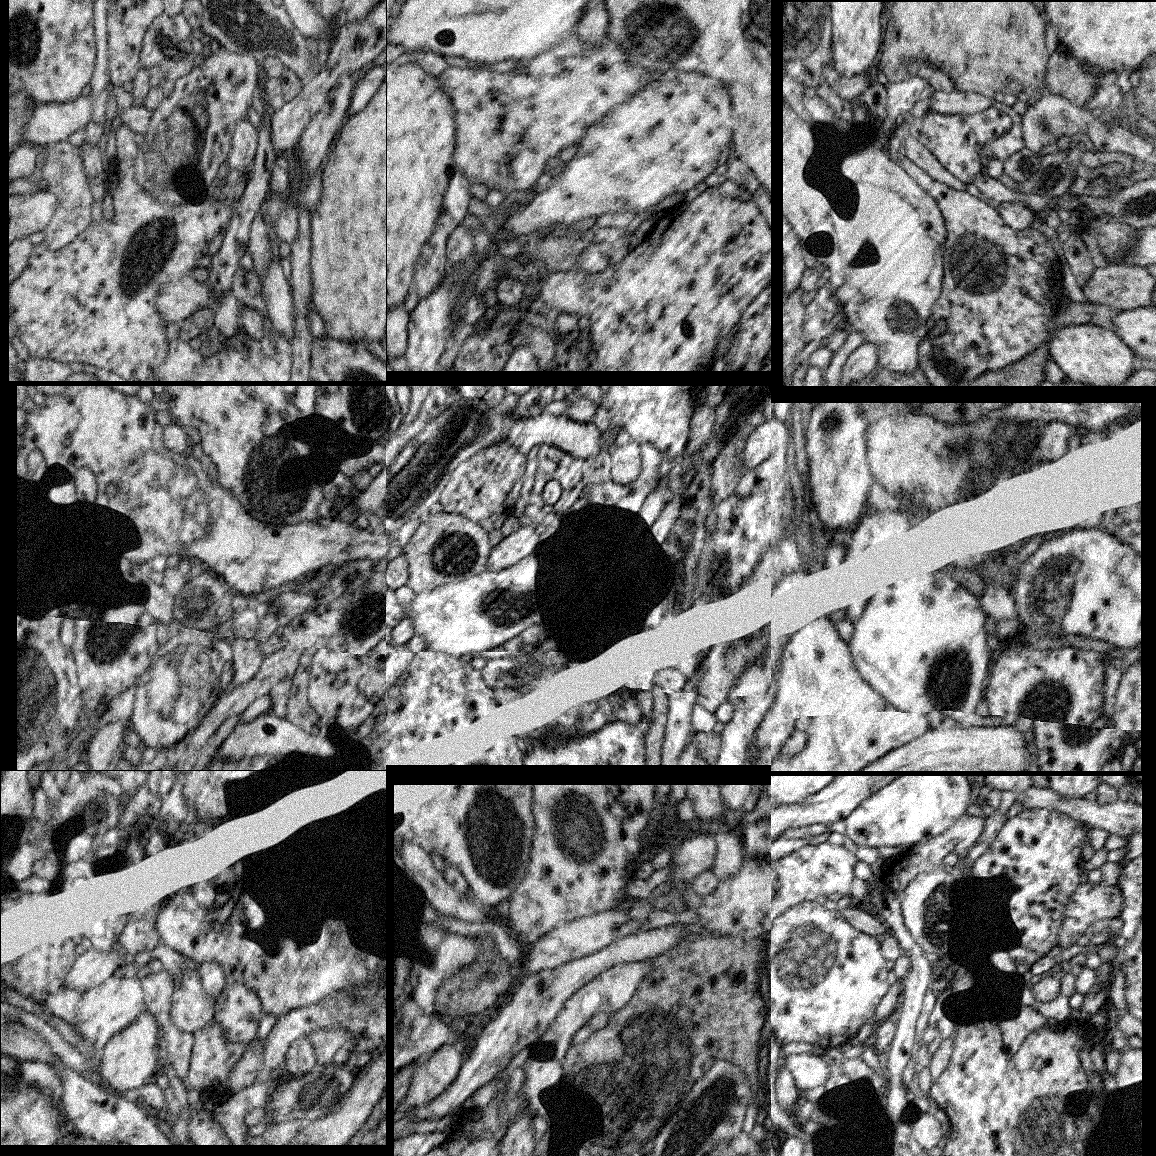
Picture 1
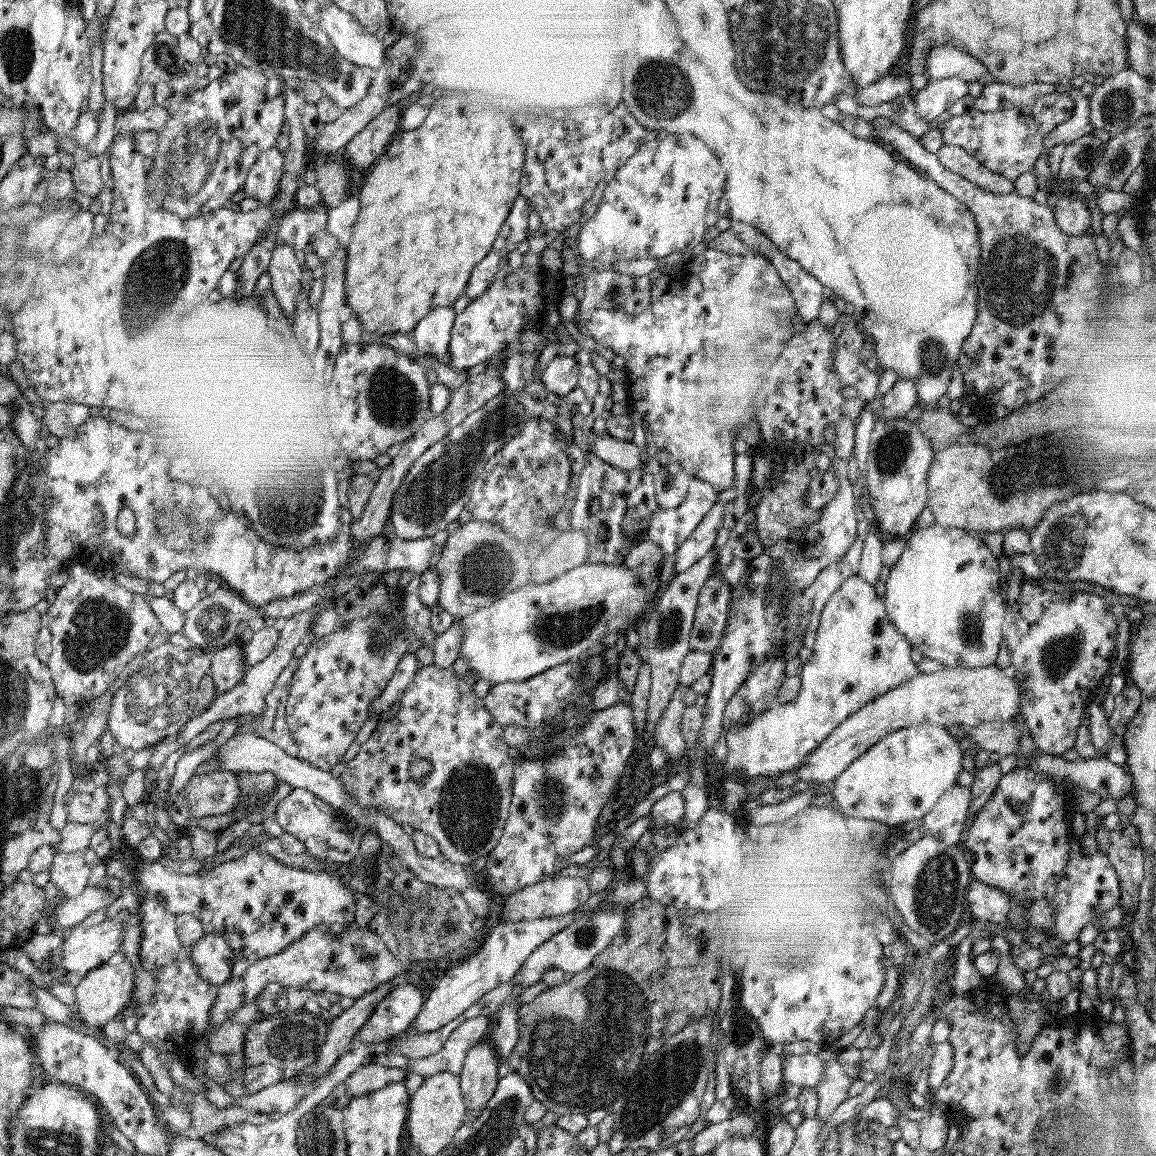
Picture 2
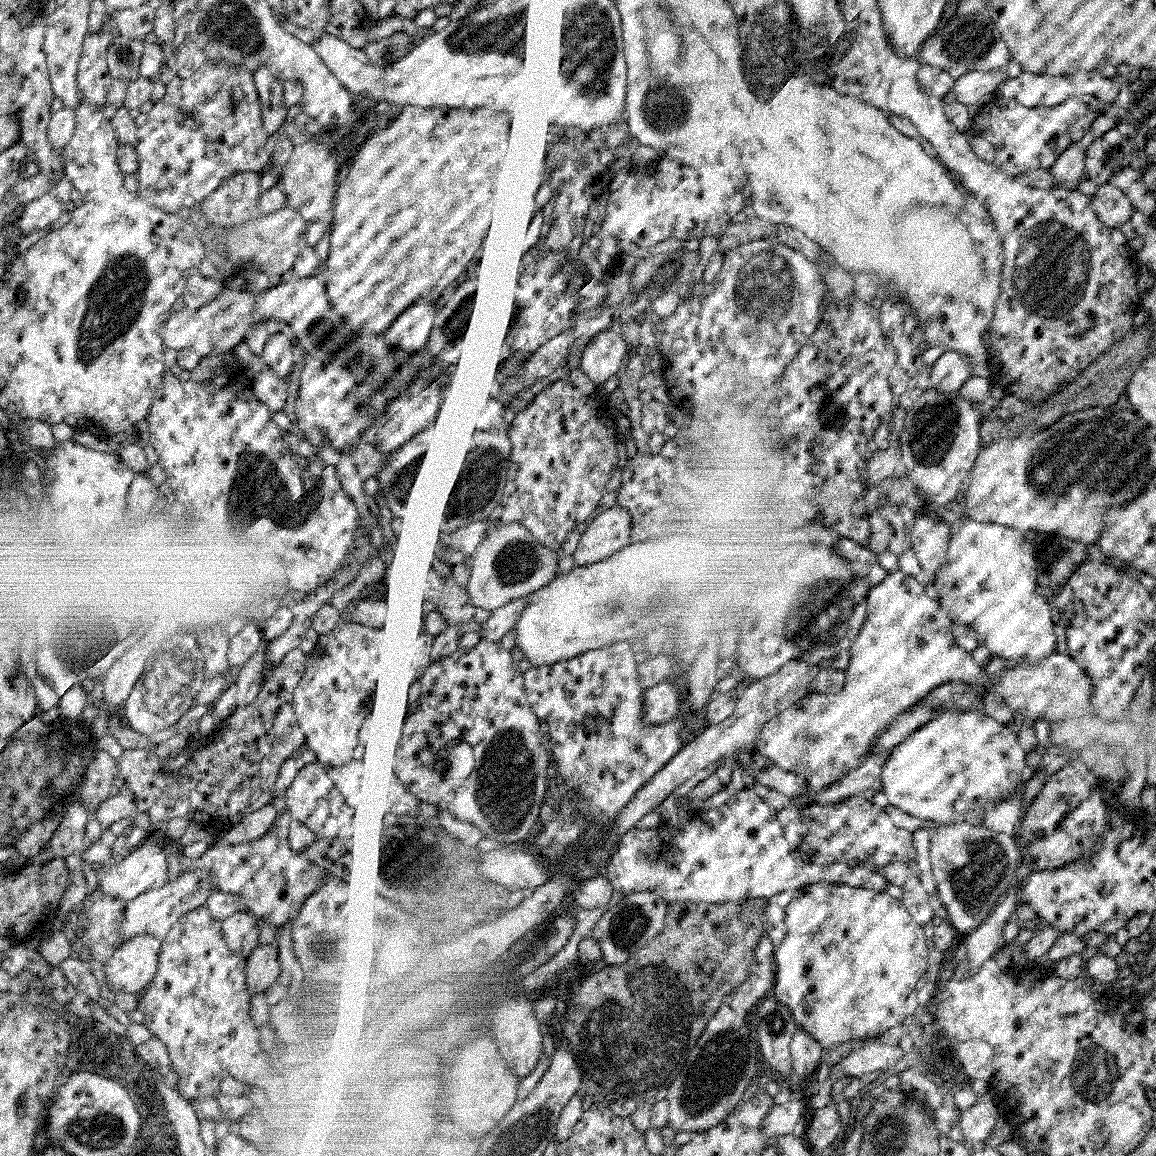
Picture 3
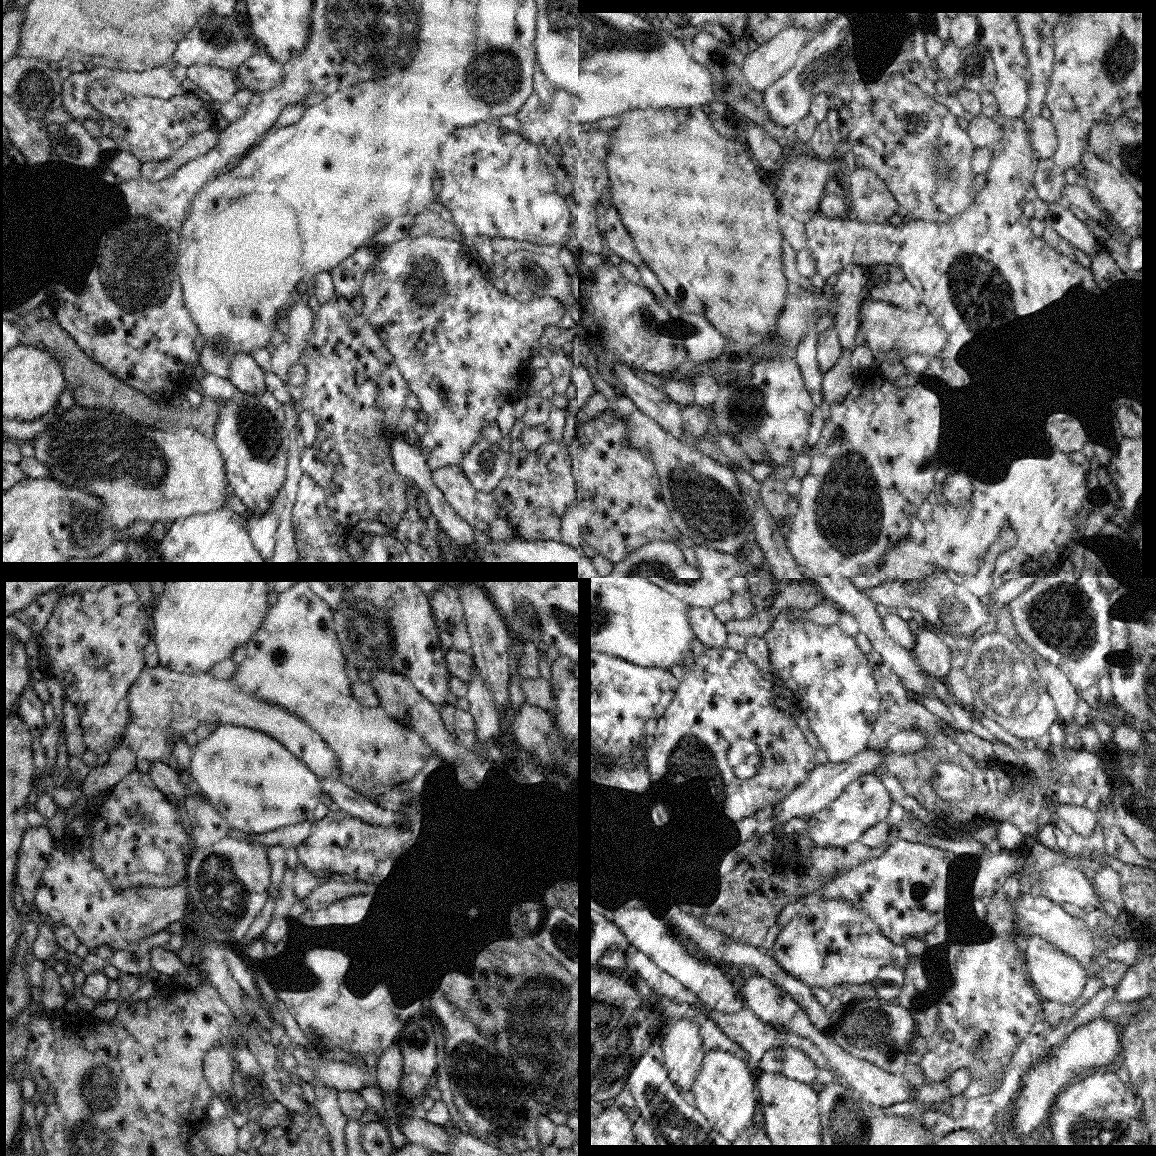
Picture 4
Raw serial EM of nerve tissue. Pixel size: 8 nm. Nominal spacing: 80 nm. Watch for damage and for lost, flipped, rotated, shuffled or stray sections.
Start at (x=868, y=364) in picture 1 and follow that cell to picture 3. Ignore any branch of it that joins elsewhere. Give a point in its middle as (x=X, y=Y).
(x=952, y=370)

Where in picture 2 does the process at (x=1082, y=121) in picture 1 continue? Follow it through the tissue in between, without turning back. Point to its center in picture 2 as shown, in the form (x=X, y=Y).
(x=1123, y=98)

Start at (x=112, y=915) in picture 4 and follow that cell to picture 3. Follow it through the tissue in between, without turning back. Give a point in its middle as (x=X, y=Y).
(x=1123, y=878)

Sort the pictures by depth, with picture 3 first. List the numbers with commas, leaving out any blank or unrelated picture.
3, 4, 2, 1

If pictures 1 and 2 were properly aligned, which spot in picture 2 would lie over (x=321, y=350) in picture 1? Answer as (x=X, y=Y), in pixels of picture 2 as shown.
(x=342, y=352)

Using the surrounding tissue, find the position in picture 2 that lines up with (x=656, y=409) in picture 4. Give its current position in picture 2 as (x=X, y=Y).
(x=485, y=397)

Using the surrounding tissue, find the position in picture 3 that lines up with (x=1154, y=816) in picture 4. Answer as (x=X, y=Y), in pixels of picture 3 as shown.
(x=26, y=813)

